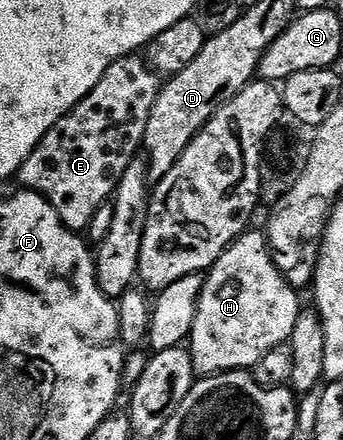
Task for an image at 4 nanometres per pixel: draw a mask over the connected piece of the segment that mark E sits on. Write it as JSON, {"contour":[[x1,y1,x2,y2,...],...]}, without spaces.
{"contour":[[131,56,122,57,101,75,86,99,45,134,19,169,17,181,24,190,46,197,69,229,86,230,95,212,112,200,126,168,144,148,146,136,147,131,137,127,135,97,131,97]]}

